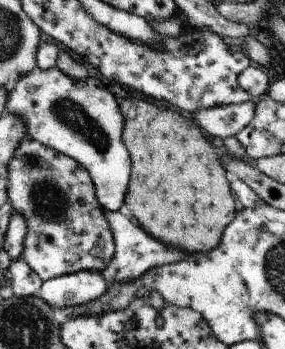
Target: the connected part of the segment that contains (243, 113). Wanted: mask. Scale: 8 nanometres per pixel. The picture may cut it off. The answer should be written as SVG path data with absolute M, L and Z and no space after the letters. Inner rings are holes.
M247 101L241 104L204 108L190 116L193 116L199 128L220 141L243 130L252 121L254 114L255 102Z

